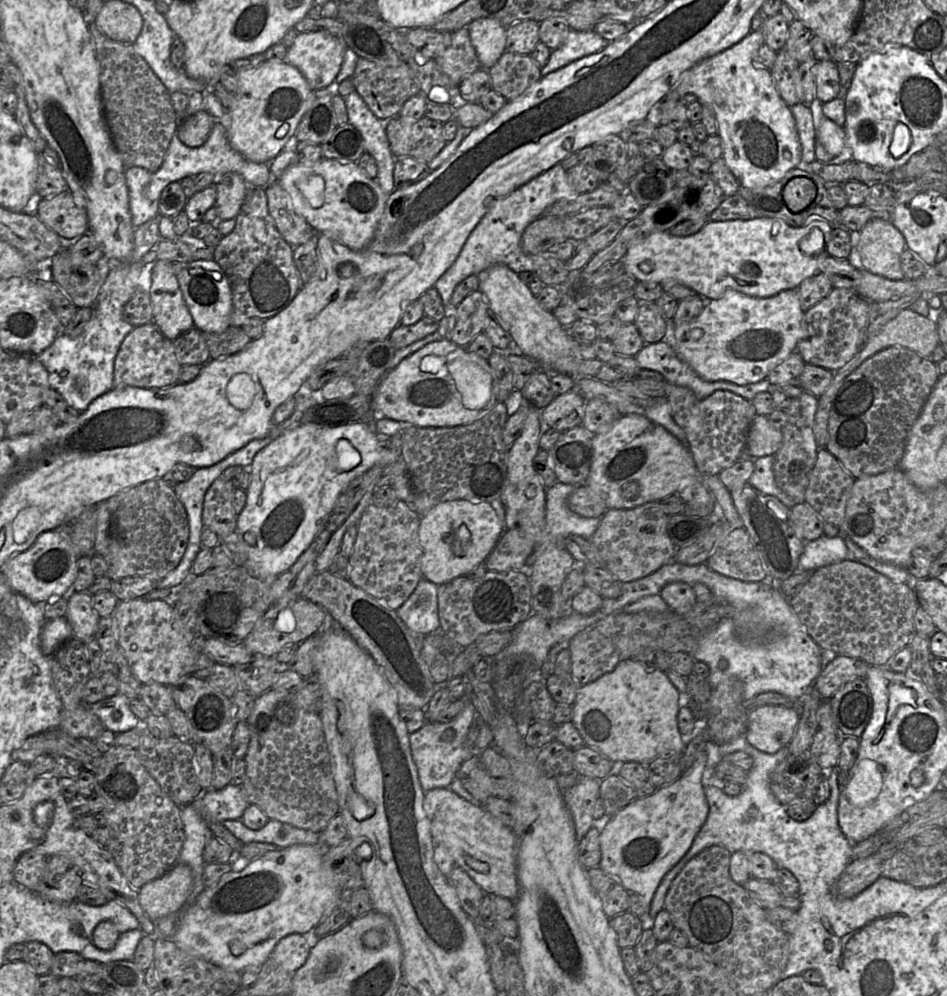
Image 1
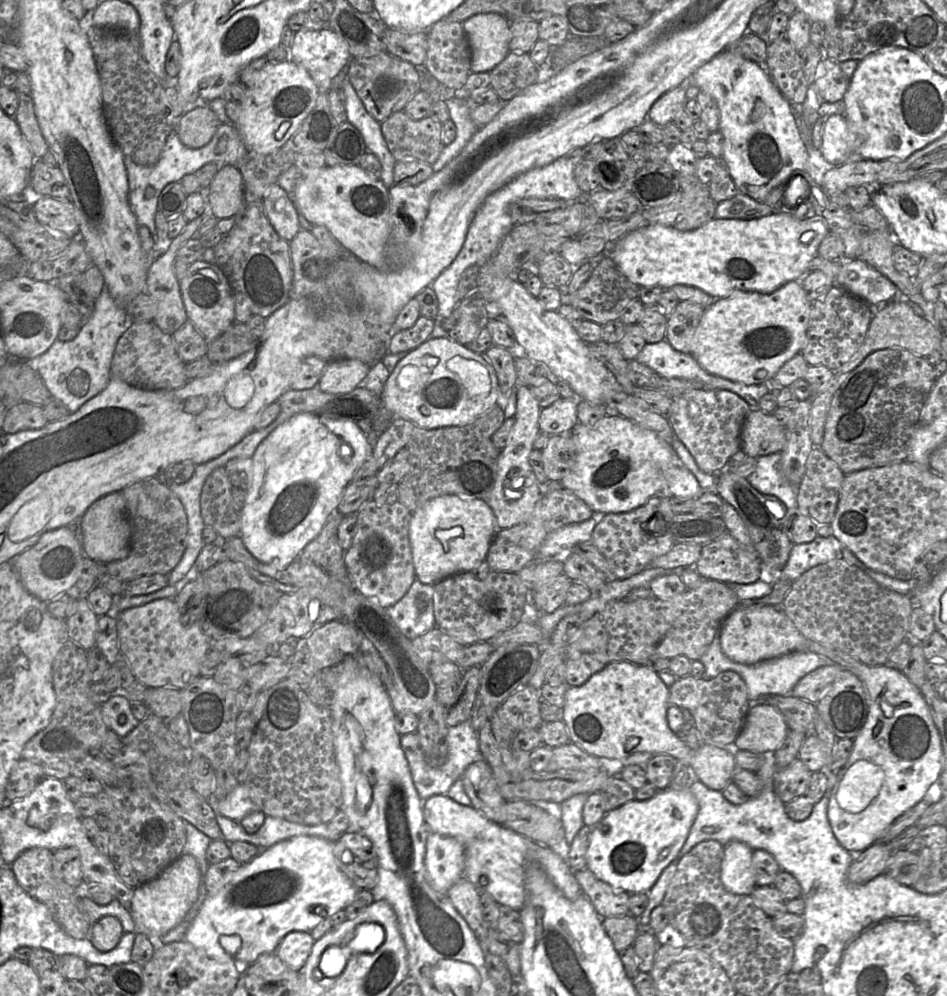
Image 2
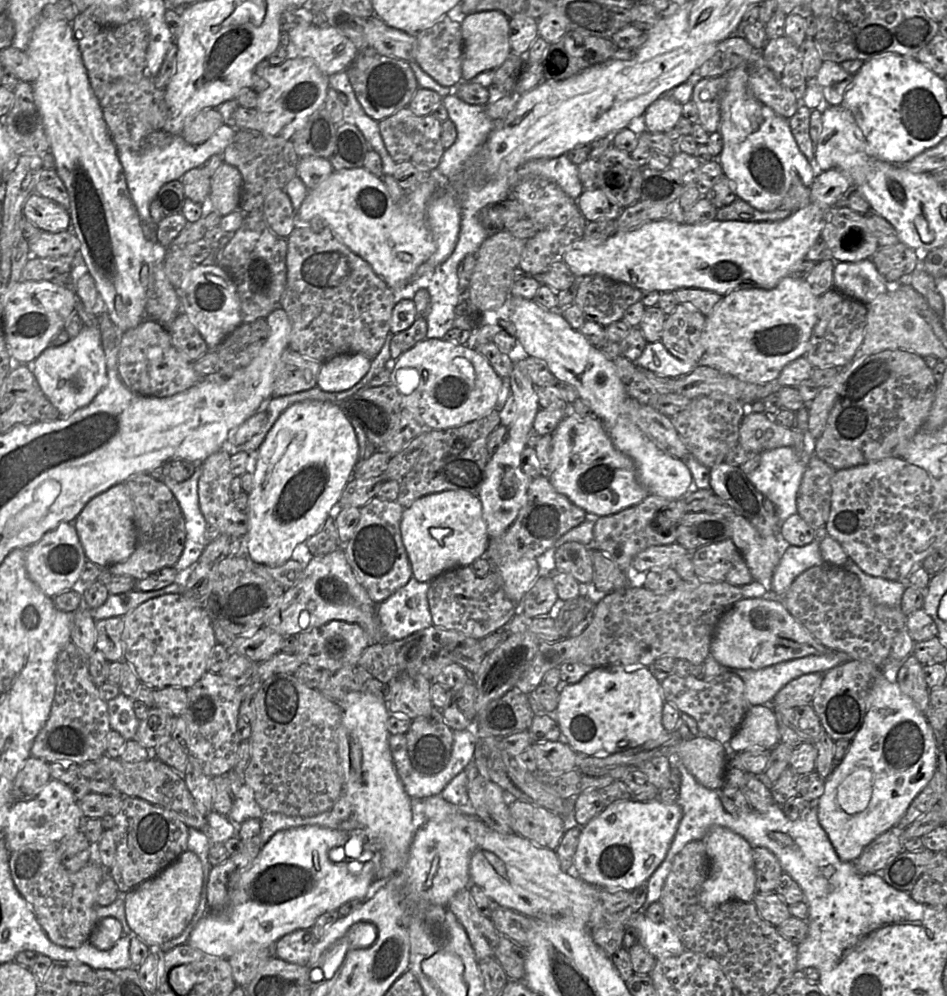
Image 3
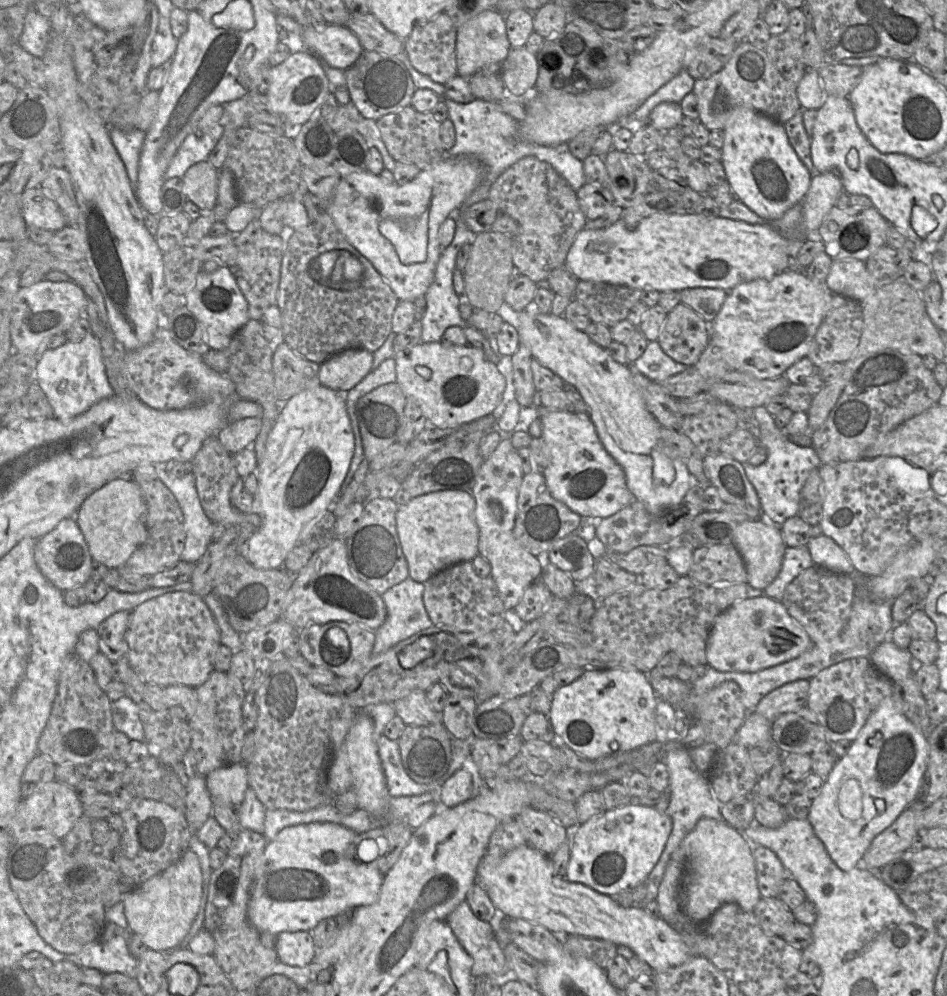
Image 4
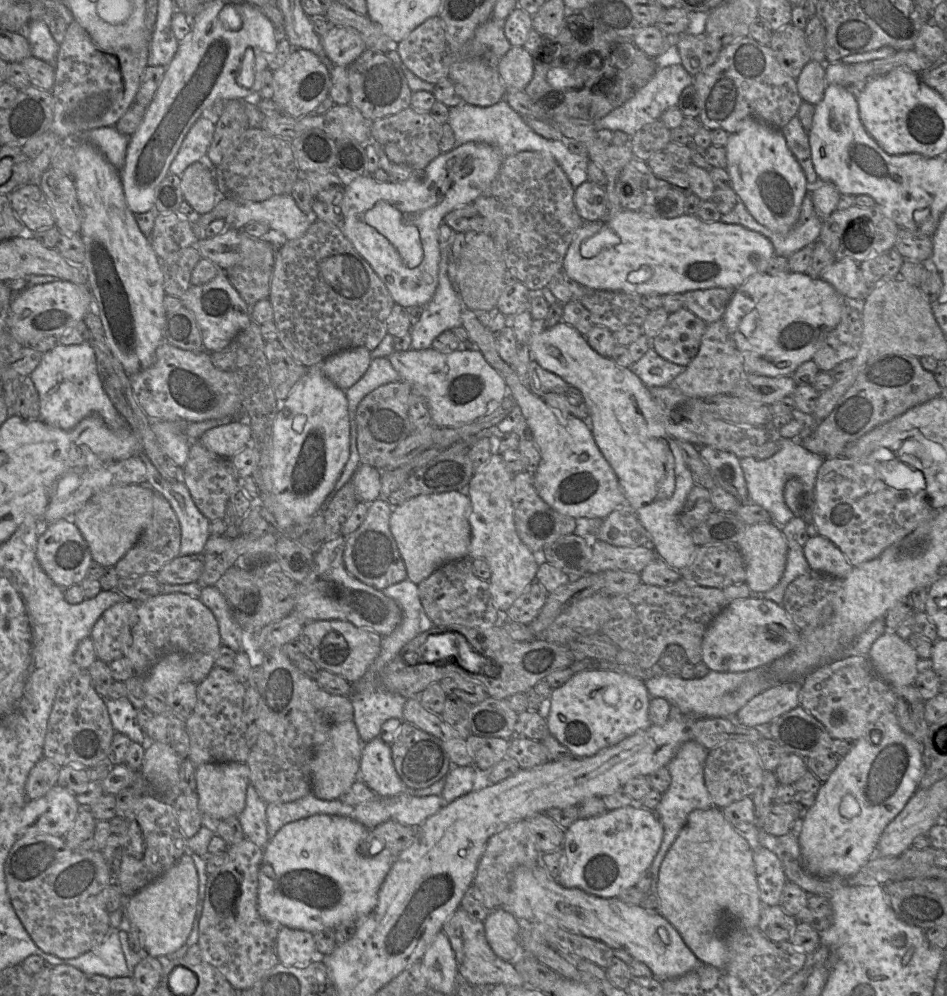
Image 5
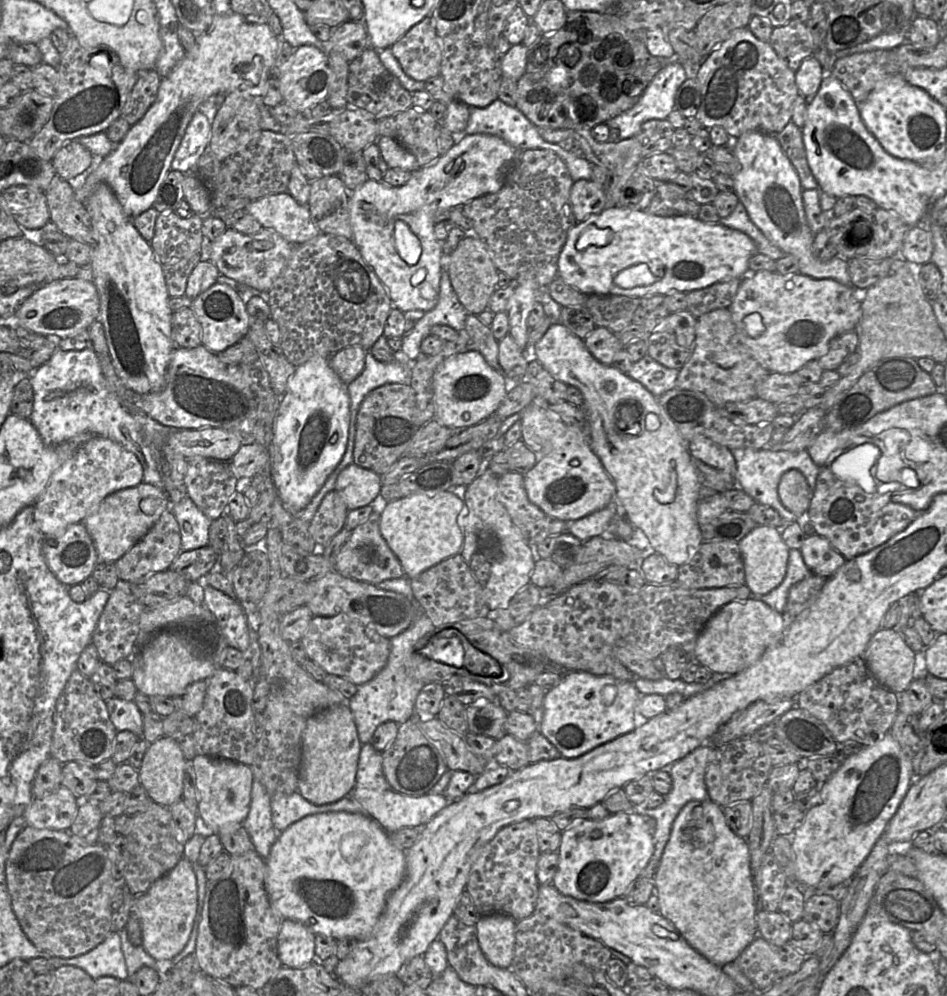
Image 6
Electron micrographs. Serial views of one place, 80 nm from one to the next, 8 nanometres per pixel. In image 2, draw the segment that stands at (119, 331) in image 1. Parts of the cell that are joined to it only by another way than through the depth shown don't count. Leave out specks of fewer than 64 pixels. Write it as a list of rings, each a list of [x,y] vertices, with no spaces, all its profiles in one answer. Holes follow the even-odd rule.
[[[104,287],[96,299],[92,315],[84,319],[78,335],[73,340],[60,341],[56,339],[46,352],[35,360],[26,362],[33,363],[34,369],[52,394],[53,400],[62,402],[72,414],[107,387],[111,379],[111,364],[117,343],[132,322],[125,306],[120,305]]]

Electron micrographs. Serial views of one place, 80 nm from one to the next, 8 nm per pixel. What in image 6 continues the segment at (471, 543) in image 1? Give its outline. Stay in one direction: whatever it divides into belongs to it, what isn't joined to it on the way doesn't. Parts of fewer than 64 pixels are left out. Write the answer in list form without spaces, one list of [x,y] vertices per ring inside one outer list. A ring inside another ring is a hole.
[[[451,491],[412,494],[381,505],[380,533],[400,561],[405,577],[415,578],[443,560],[460,554],[464,536],[458,518],[464,500]]]

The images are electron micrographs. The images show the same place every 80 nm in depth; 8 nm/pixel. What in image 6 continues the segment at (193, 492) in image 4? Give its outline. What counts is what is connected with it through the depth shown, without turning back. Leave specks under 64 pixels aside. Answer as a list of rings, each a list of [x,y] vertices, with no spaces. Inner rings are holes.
[[[187,495],[170,510],[176,517],[181,536],[180,553],[209,545],[210,520]]]

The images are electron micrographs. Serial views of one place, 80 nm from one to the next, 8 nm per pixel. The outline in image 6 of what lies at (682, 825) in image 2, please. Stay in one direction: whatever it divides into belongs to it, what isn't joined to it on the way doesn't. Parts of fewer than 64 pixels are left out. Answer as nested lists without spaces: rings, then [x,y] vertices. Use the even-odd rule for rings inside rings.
[[[621,811],[602,820],[585,819],[562,832],[559,865],[553,885],[563,895],[589,902],[621,897],[638,878],[654,853],[655,819]]]

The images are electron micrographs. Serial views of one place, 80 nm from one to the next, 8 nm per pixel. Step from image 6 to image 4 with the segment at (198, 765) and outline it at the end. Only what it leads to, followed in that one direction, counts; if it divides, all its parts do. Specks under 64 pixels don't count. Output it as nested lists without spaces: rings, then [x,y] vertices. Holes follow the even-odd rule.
[[[240,762],[219,767],[208,773],[205,780],[213,803],[237,808],[249,787],[247,764]]]

